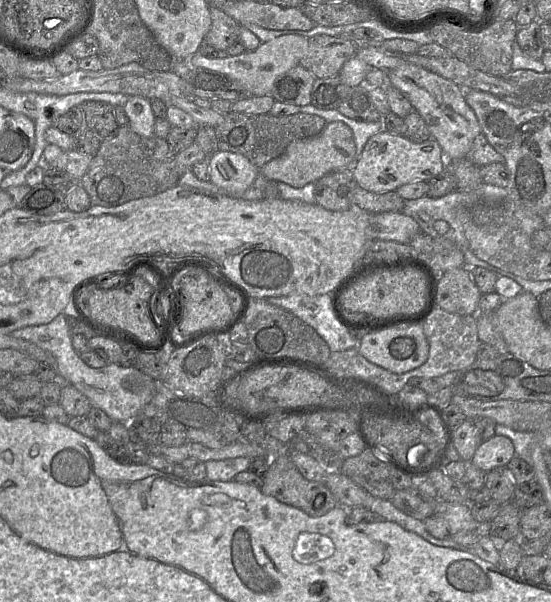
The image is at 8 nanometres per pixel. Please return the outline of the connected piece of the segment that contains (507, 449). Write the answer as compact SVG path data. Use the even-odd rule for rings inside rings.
M501 435L482 441L471 462L484 472L489 472L497 467L506 467L511 459L516 456L512 441Z

